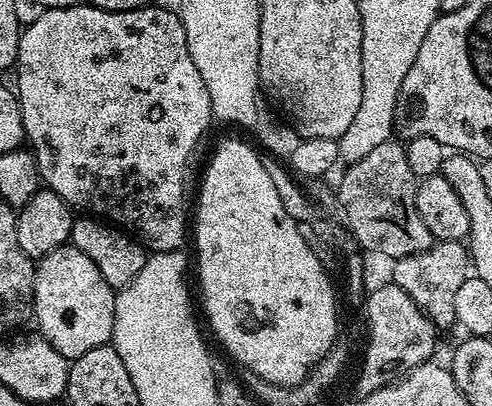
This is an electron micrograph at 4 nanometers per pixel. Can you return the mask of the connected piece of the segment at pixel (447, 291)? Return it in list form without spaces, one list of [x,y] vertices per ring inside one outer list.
[[[456,239],[431,242],[430,247],[420,253],[412,253],[408,257],[393,260],[392,267],[393,283],[404,289],[404,293],[408,293],[418,307],[439,324],[451,322],[456,292],[459,291],[460,285],[464,285],[472,271],[470,253],[465,242]]]

